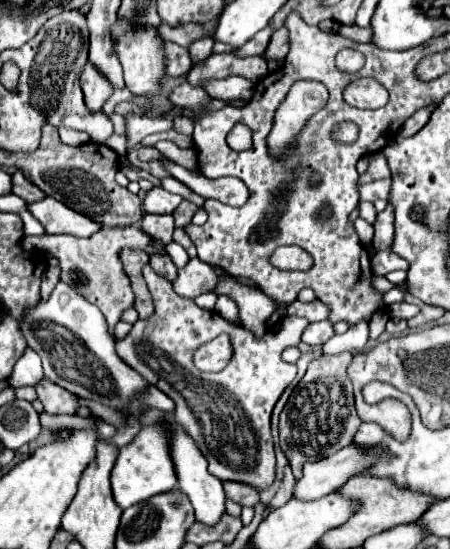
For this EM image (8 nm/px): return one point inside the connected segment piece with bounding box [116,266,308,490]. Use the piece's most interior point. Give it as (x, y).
(161, 348)

